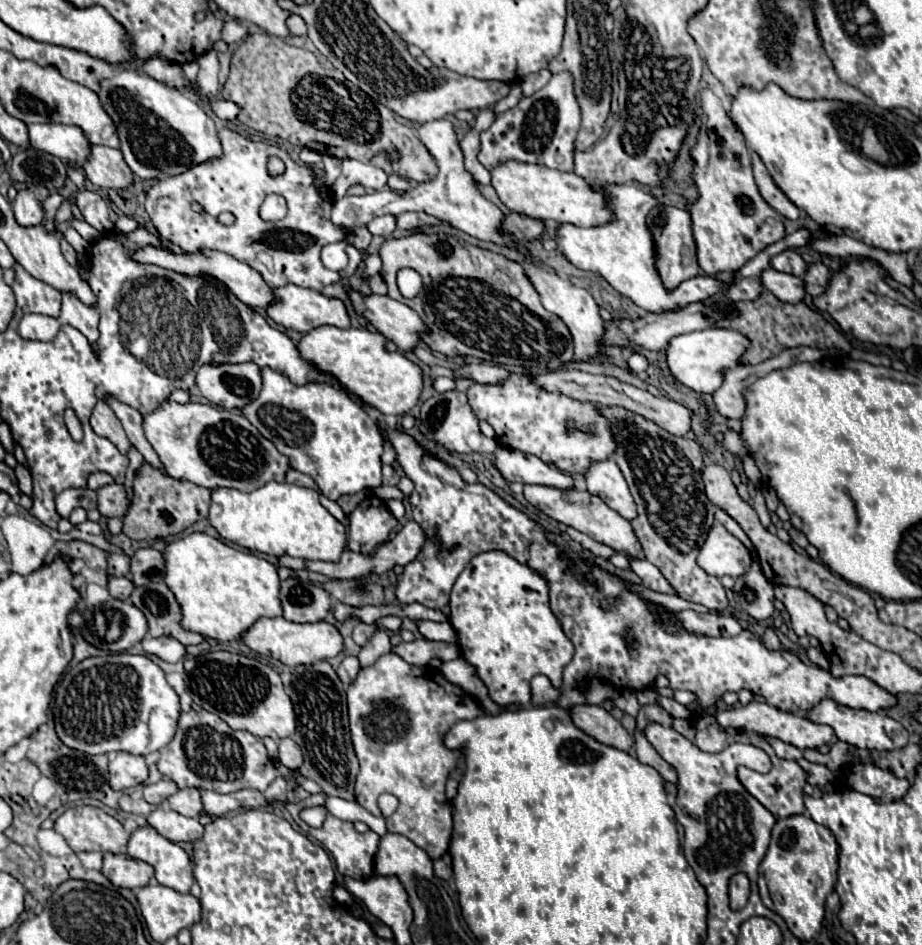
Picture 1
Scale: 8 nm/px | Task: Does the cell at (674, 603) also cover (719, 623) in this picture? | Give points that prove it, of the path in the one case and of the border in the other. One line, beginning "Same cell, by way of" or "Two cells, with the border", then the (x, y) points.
Two cells, with the border (672, 615), (677, 612), (682, 612), (683, 610), (694, 610), (694, 612), (699, 612), (700, 614), (707, 614), (707, 612), (710, 611)

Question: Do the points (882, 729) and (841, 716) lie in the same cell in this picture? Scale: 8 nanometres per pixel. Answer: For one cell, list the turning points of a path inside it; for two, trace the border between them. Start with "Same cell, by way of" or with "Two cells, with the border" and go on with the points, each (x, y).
Same cell, by way of (871, 726)

